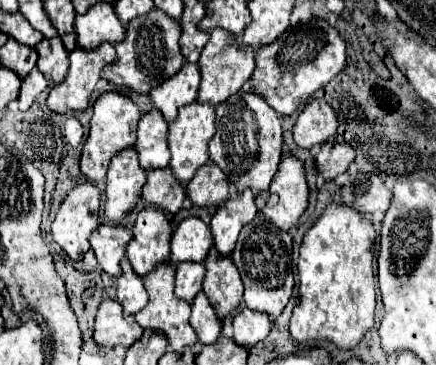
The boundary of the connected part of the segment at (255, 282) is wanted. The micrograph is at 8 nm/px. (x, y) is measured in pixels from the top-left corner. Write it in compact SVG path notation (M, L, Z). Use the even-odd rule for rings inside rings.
M252 219L248 227L242 227L238 243L232 251L232 261L238 267L244 281L244 303L248 309L264 311L278 317L292 297L294 275L292 275L292 237L280 231L274 223L266 219Z

